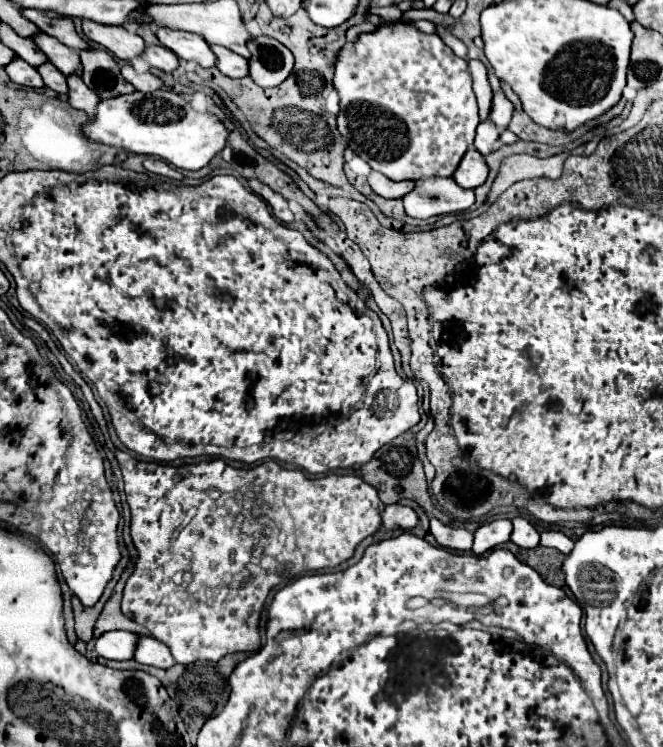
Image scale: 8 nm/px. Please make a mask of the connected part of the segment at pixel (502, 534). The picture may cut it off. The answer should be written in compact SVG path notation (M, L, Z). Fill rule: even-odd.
M497 519L487 525L481 525L475 531L475 543L473 543L473 553L483 555L503 543L509 541L511 535L511 521L509 519Z

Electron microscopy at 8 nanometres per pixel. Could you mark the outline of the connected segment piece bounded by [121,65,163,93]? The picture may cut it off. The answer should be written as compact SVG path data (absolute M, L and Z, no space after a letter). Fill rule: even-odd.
M121 65L121 75L137 91L143 91L143 93L151 93L151 91L155 91L155 89L159 89L163 85L163 81L157 79L155 75L151 75L151 73L137 73L131 65Z

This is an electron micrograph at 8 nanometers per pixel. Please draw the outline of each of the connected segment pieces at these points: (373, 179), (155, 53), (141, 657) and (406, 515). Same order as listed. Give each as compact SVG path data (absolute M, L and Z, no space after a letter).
M371 173L369 185L377 195L381 195L385 199L399 199L399 197L407 195L409 191L413 191L415 181L391 181L381 173Z
M161 45L147 47L141 57L145 57L151 67L157 67L157 69L161 69L165 73L173 73L179 67L179 59L169 49L165 49Z
M139 635L133 659L141 665L153 665L153 667L161 667L161 669L169 669L175 665L175 659L171 657L167 645L163 645L161 641L157 641L151 635Z
M387 505L381 517L383 517L383 527L391 531L397 531L397 529L411 531L419 523L417 513L405 505Z

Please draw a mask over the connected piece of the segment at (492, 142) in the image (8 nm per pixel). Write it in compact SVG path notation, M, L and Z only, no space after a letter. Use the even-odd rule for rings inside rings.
M483 121L477 127L477 137L475 137L475 147L481 155L489 155L491 151L495 151L497 141L499 141L499 127L493 121Z

